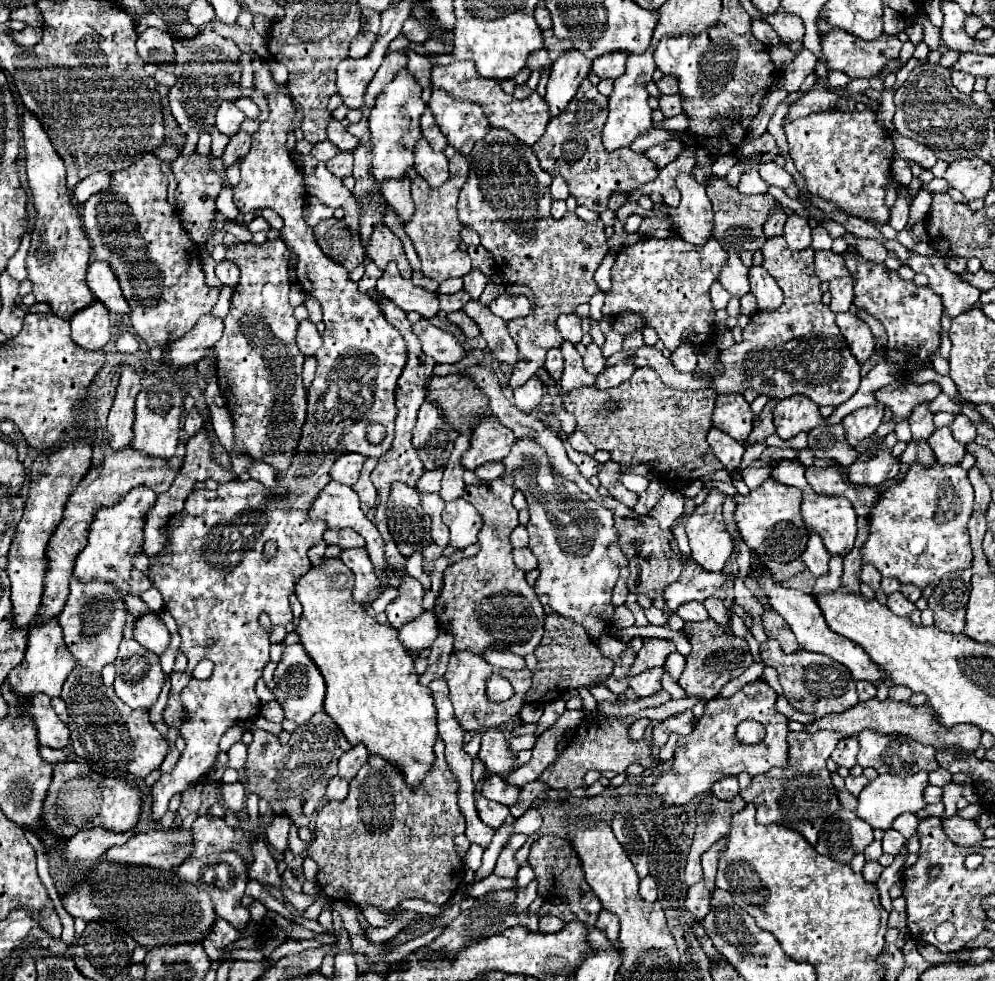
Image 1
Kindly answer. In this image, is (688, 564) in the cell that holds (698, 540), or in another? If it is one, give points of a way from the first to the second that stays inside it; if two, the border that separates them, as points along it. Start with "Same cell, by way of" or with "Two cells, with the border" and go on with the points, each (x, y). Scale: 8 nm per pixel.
Two cells, with the border (695, 507), (695, 511), (685, 524), (685, 532), (691, 549), (692, 559), (702, 569), (709, 572), (726, 570)

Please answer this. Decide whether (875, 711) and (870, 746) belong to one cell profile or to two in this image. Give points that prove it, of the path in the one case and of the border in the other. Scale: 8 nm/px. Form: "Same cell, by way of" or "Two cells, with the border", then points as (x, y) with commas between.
Two cells, with the border (858, 735), (866, 729), (876, 730), (883, 734), (901, 733), (913, 737), (925, 746), (935, 747), (936, 749)

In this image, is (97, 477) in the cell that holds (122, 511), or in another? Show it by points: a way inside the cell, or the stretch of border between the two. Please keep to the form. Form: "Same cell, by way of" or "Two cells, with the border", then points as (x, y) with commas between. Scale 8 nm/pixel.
Two cells, with the border (93, 518), (96, 509), (114, 506), (120, 500), (120, 497), (128, 494), (133, 488), (139, 487)

